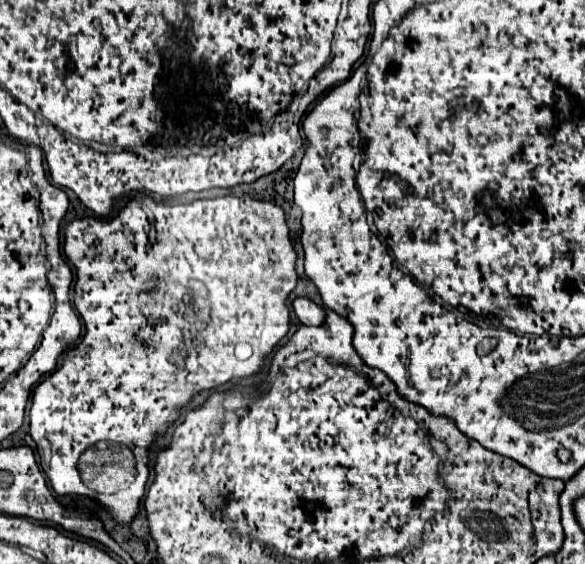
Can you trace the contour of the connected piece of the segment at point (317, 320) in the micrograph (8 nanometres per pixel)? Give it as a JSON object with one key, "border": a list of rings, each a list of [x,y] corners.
{"border":[[[298,297],[294,301],[294,313],[298,315],[298,319],[304,323],[304,325],[322,325],[324,323],[324,317],[326,317],[326,311],[320,309],[316,303],[312,303],[310,299],[306,297]]]}

